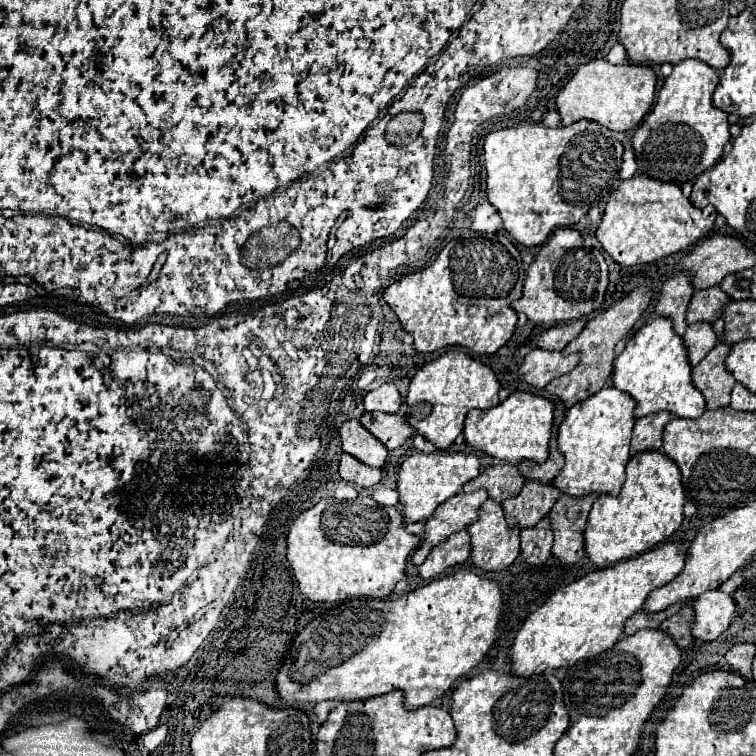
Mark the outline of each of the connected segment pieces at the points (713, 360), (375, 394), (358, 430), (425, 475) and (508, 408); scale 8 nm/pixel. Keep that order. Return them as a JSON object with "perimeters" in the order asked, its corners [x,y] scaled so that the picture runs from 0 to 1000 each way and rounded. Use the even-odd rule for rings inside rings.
{"perimeters":[[[[948,454],[948,459],[943,459],[943,464],[935,467],[935,472],[914,488],[917,507],[930,520],[935,541],[954,541],[964,536],[972,509],[972,501],[967,501],[967,496],[962,496],[962,488],[956,485],[964,462],[967,456]]],[[[509,507],[493,517],[488,517],[480,525],[480,536],[483,544],[504,544],[504,546],[528,546],[530,541],[530,528],[528,528],[528,517],[520,507]]],[[[456,557],[448,565],[448,575],[454,599],[467,602],[472,610],[488,618],[507,618],[515,602],[512,591],[507,591],[496,578],[491,578],[488,570],[483,570],[475,557]]],[[[575,597],[570,602],[549,599],[538,604],[525,628],[525,649],[528,665],[533,668],[533,692],[552,692],[565,687],[578,668],[591,663],[594,657],[604,655],[610,644],[634,628],[634,604],[626,599],[594,599],[594,597]]],[[[681,517],[663,536],[644,544],[623,541],[615,554],[615,586],[631,597],[644,599],[647,604],[665,607],[671,612],[721,612],[726,604],[726,581],[731,565],[731,533],[721,525]]]]}

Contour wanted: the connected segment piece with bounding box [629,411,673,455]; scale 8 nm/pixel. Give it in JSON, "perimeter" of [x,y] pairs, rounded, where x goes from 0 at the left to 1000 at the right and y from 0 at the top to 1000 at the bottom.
{"perimeter":[[[882,544],[866,546],[866,549],[853,549],[851,554],[840,557],[837,565],[837,581],[832,599],[848,599],[848,597],[874,597],[874,575],[877,565],[888,557],[890,552],[882,549]]]}

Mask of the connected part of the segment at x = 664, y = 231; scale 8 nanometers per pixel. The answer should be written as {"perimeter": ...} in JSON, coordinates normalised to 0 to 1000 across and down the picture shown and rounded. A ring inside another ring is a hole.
{"perimeter":[[[840,231],[821,239],[819,250],[808,255],[787,311],[813,348],[835,353],[843,348],[872,345],[922,321],[943,303],[946,287],[948,282],[943,276],[919,276],[914,266],[903,261],[898,245]]]}

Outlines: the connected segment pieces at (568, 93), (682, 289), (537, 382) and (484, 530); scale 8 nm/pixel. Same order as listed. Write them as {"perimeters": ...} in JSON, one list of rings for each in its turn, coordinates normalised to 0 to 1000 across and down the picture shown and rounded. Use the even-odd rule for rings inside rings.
{"perimeters":[[[[800,78],[779,81],[766,89],[755,107],[737,126],[742,165],[769,157],[787,160],[808,173],[832,173],[848,165],[866,131],[866,94],[856,86],[806,86]]],[[[893,364],[877,374],[872,396],[866,401],[866,414],[872,419],[885,419],[890,425],[896,443],[903,443],[903,438],[909,435],[906,411],[909,411],[909,401],[914,398],[914,390],[917,390],[917,380],[909,364]]],[[[705,462],[700,470],[694,470],[694,475],[687,485],[687,499],[697,509],[718,515],[721,507],[726,507],[734,499],[747,496],[763,480],[766,480],[766,470],[745,472],[742,467],[726,467],[718,462]]],[[[644,660],[634,671],[634,684],[628,689],[623,689],[623,694],[618,694],[618,705],[623,708],[620,742],[628,750],[639,753],[639,755],[665,755],[687,734],[687,702],[676,702],[671,697],[665,676],[663,676],[663,668],[660,665],[649,665],[649,660]]]]}

